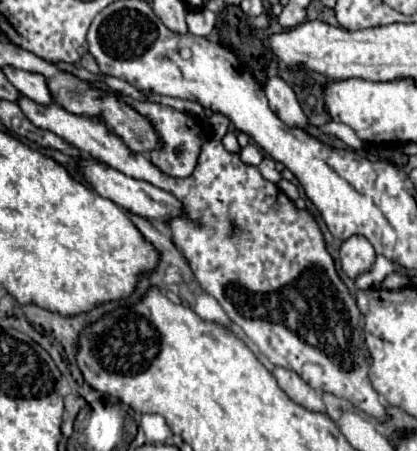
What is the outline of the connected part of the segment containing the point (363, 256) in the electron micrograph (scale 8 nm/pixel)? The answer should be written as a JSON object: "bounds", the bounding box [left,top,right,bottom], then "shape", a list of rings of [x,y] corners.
{"bounds":[340,236,376,278],"shape":[[[350,236],[340,246],[340,264],[342,264],[344,274],[350,278],[356,278],[358,272],[368,270],[374,258],[376,258],[374,248],[362,236]]]}

